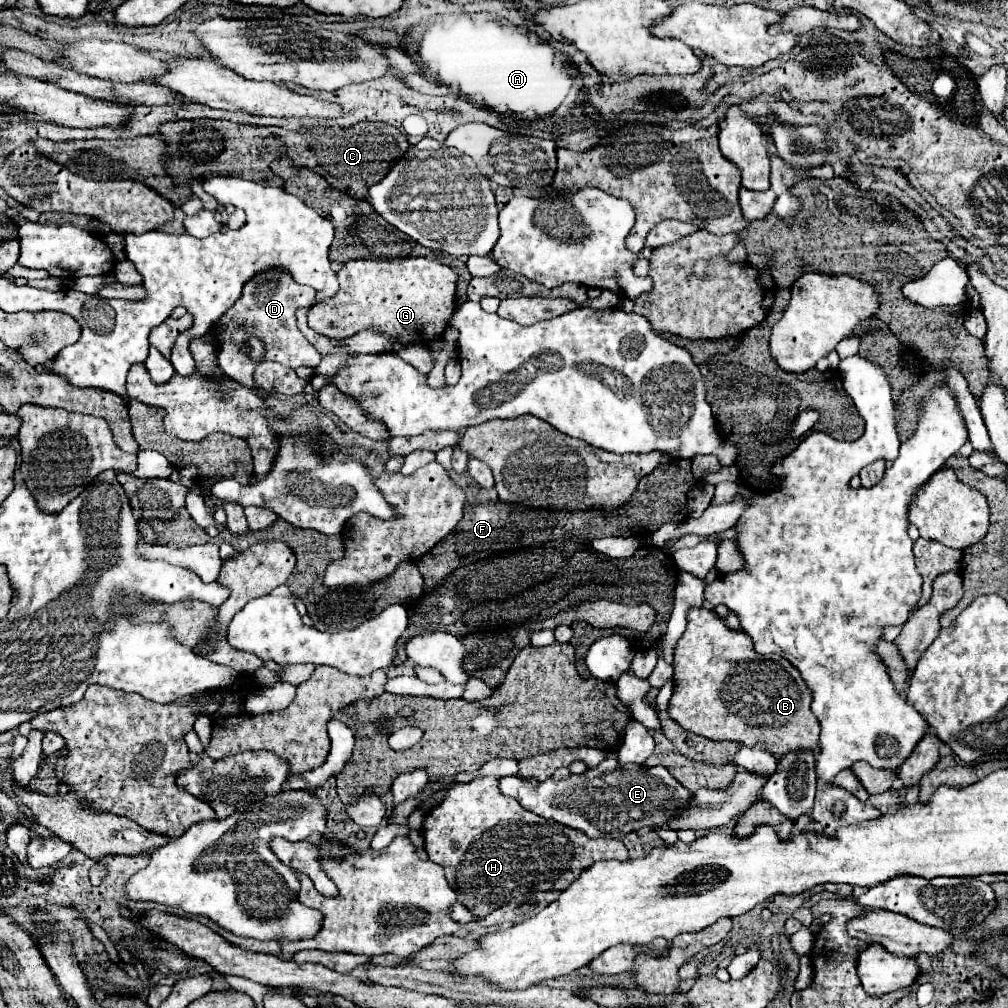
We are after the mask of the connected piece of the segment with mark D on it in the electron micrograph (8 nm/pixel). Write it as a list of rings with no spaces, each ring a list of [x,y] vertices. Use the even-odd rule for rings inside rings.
[[[273,269],[273,271],[265,271],[265,273],[259,273],[257,277],[253,277],[243,287],[241,299],[211,327],[211,333],[217,341],[217,365],[219,365],[219,369],[227,377],[251,387],[263,399],[267,399],[269,393],[255,387],[255,383],[253,383],[253,369],[261,359],[277,361],[277,363],[291,367],[291,369],[301,367],[301,365],[315,369],[321,361],[321,355],[301,335],[301,331],[297,329],[297,323],[295,323],[295,311],[299,307],[311,307],[313,303],[315,303],[313,289],[307,285],[295,283],[291,279],[291,275],[285,271]],[[251,335],[259,337],[265,343],[267,351],[261,359],[251,359],[249,355],[241,353],[241,347],[245,345],[247,337],[251,337]]]

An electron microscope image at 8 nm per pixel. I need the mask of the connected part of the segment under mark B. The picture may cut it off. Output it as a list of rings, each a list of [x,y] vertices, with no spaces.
[[[695,607],[695,609],[691,609],[691,613],[687,613],[687,629],[685,629],[683,637],[679,639],[679,643],[675,645],[673,669],[675,669],[675,673],[673,673],[673,697],[671,697],[671,703],[669,703],[669,717],[677,725],[681,725],[685,731],[691,731],[695,735],[707,737],[711,741],[737,741],[737,743],[747,745],[747,747],[763,743],[763,747],[769,753],[773,753],[775,757],[781,757],[783,753],[793,751],[793,749],[811,749],[811,751],[817,751],[817,745],[819,745],[819,721],[811,713],[811,707],[809,707],[811,705],[811,691],[807,689],[807,685],[801,679],[799,671],[791,663],[787,663],[783,657],[779,657],[779,655],[759,655],[753,649],[751,639],[743,631],[733,631],[727,625],[723,625],[723,619],[719,619],[715,611],[705,609],[705,607]]]

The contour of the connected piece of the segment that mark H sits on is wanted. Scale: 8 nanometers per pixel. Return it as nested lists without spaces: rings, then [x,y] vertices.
[[[495,777],[455,783],[447,797],[425,815],[425,851],[445,869],[447,883],[473,917],[485,917],[511,899],[537,891],[563,891],[579,873],[603,859],[629,859],[617,839],[589,839],[577,829],[559,825],[523,809],[499,791]]]

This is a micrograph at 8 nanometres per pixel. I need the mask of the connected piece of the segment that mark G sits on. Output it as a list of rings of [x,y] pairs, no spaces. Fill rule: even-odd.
[[[407,257],[407,259],[391,259],[391,261],[371,261],[371,259],[357,259],[343,265],[337,273],[339,277],[339,291],[333,299],[325,303],[317,303],[309,309],[309,327],[329,339],[347,339],[361,329],[373,327],[381,329],[385,335],[393,339],[393,351],[399,351],[407,345],[423,345],[427,347],[433,339],[441,339],[445,327],[449,325],[449,317],[455,311],[455,283],[457,273],[441,265],[437,261],[425,257]]]

